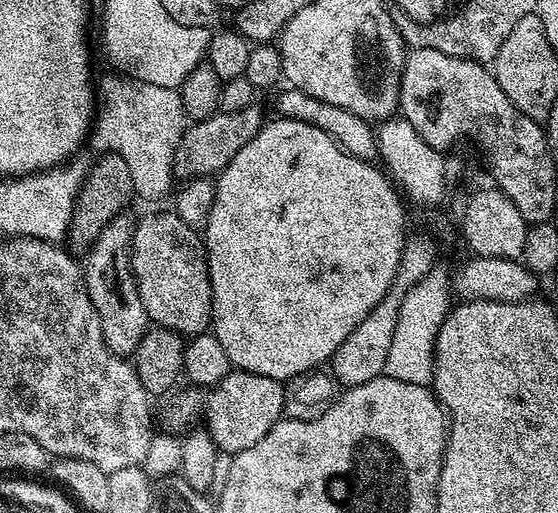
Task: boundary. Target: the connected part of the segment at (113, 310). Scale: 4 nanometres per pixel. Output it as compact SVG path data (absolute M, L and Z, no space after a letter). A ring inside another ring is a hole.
M128 213L116 215L98 233L91 247L86 252L82 263L82 274L86 293L90 297L93 309L98 313L98 321L102 325L102 337L113 355L121 357L135 356L144 332L149 330L150 320L142 305L142 297L136 288L136 280L132 277L129 263L132 231L137 220L131 219Z

